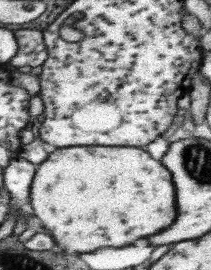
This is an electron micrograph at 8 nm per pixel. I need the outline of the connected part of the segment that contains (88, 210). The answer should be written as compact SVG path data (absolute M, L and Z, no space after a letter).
M71 146L70 150L56 150L38 165L34 182L32 184L32 194L29 203L29 208L37 219L38 223L44 228L50 236L54 237L57 245L62 248L66 253L82 254L82 252L96 252L100 248L124 248L134 244L140 238L148 238L154 236L158 232L162 232L164 228L170 228L176 218L178 218L178 200L176 200L176 186L172 180L172 172L162 164L158 159L154 160L153 155L149 151L144 150L142 147L135 146Z

